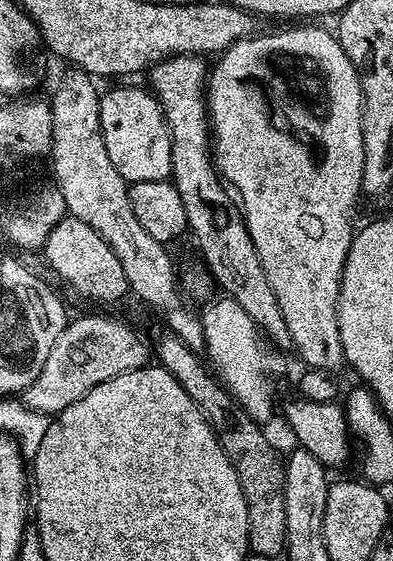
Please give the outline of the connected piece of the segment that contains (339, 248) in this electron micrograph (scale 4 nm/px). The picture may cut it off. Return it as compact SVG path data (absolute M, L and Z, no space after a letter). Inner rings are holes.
M295 24L292 30L279 30L276 34L266 34L260 32L254 38L246 38L237 44L233 44L222 54L218 55L216 66L212 65L209 70L209 77L207 79L207 88L205 91L205 101L207 103L207 112L209 115L209 130L213 135L213 165L222 181L235 185L234 193L237 195L238 201L241 203L243 217L247 220L247 227L249 228L249 236L253 240L253 244L257 248L257 256L261 260L261 264L265 268L265 276L269 280L269 284L275 290L277 296L277 304L281 308L281 316L285 316L285 328L289 328L289 336L291 337L291 346L293 350L299 353L299 358L304 363L304 367L313 370L323 370L326 374L335 376L338 375L339 369L344 369L345 363L343 360L343 349L341 348L341 332L339 331L339 285L343 282L343 265L347 259L347 253L351 247L351 240L353 237L353 227L355 222L355 205L361 199L361 191L363 188L363 169L365 168L365 144L363 143L363 83L361 81L360 71L357 69L356 63L349 60L349 56L345 56L345 48L341 48L338 37L334 33L331 34L327 30L322 30L319 24Z

